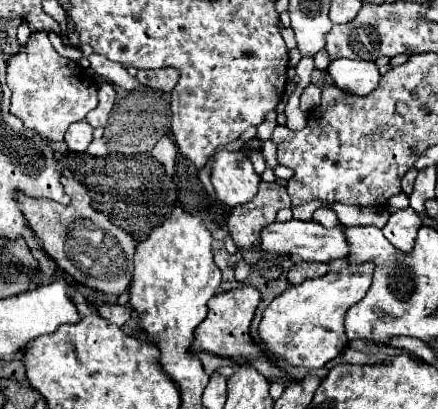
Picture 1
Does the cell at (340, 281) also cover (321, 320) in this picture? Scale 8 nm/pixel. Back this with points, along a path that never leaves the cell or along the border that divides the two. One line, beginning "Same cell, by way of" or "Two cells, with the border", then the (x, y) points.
Same cell, by way of (329, 300)

